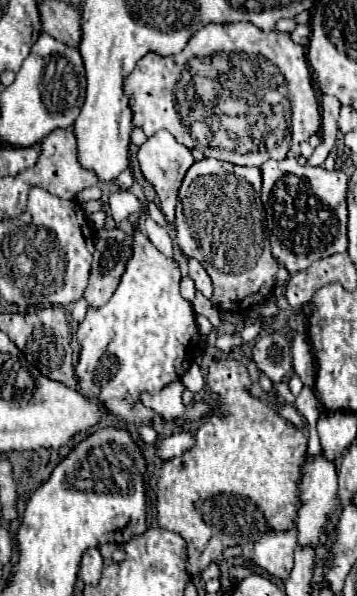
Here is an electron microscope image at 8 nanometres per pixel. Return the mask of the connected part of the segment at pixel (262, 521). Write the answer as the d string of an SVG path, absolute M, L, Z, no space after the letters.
M225 359L225 361L211 363L209 365L207 383L209 383L211 391L221 395L221 405L219 407L221 407L221 411L227 417L225 419L221 419L217 415L207 417L205 423L201 423L197 427L195 435L193 435L195 445L181 455L181 463L177 463L177 459L165 461L165 465L161 467L161 473L159 473L159 481L157 481L157 523L159 523L161 529L173 531L173 533L177 533L177 535L181 535L185 539L185 543L187 543L187 573L189 575L199 573L199 571L203 571L203 567L207 567L209 563L217 561L225 547L231 547L231 545L251 545L267 529L287 529L287 527L291 527L291 523L297 517L297 483L299 483L301 467L303 467L303 461L305 461L305 455L307 455L307 435L301 433L297 427L293 427L289 421L285 421L275 409L267 407L265 403L261 403L259 399L255 399L255 397L251 397L247 393L249 375L247 375L247 369L241 363L237 363L235 359Z

